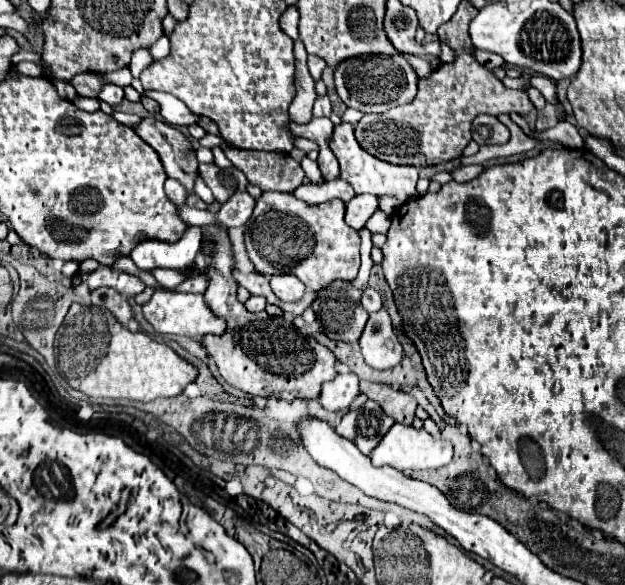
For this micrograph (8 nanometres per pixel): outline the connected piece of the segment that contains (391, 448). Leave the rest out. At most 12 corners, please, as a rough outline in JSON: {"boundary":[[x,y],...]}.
{"boundary":[[394,424],[372,450],[374,466],[434,470],[452,442]]}

